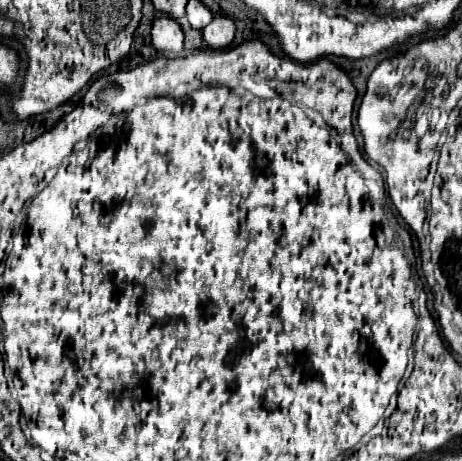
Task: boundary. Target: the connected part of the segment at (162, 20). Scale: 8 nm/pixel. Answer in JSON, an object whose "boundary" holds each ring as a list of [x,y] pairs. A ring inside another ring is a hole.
{"boundary":[[[160,16],[152,22],[152,46],[156,50],[166,50],[178,54],[184,46],[184,34],[178,22],[170,16]]]}

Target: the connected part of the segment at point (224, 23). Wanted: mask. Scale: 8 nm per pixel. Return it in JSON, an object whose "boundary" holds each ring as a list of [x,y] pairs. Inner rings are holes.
{"boundary":[[[214,18],[202,32],[204,32],[204,40],[210,48],[222,50],[234,40],[236,26],[230,18]]]}

